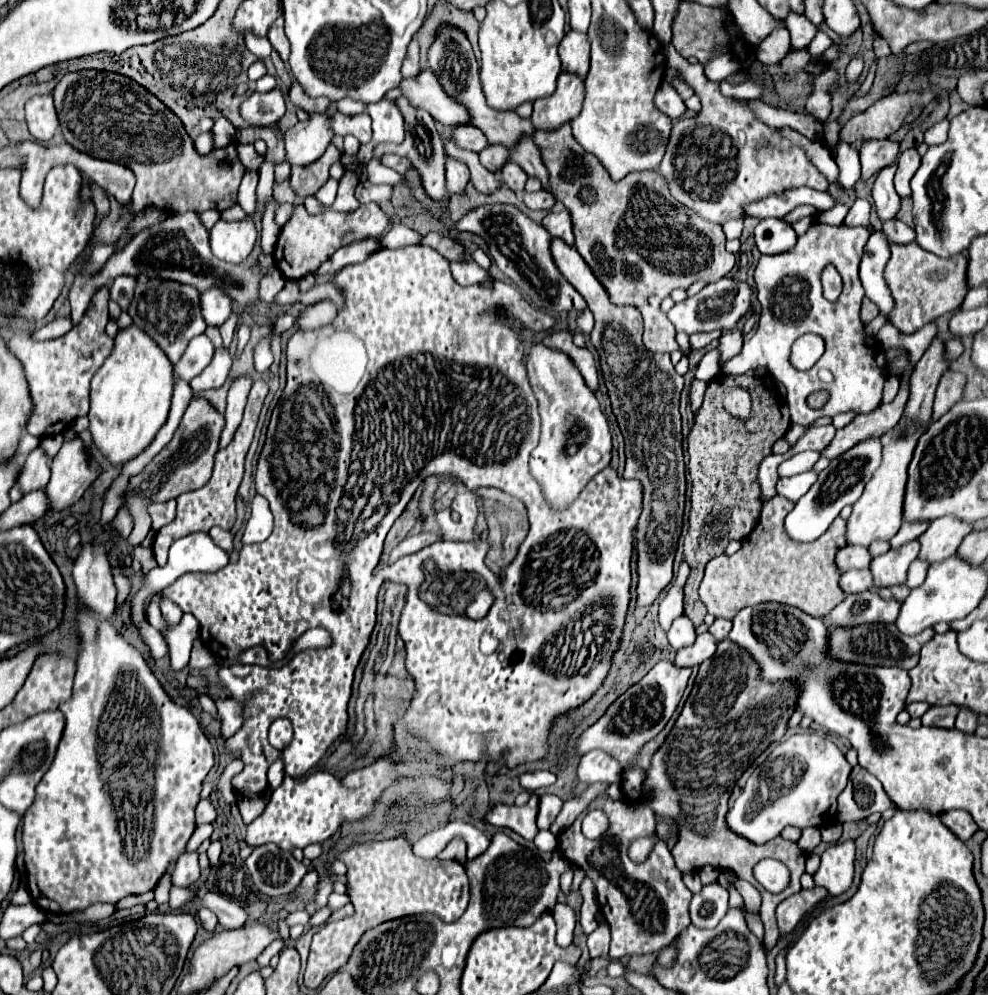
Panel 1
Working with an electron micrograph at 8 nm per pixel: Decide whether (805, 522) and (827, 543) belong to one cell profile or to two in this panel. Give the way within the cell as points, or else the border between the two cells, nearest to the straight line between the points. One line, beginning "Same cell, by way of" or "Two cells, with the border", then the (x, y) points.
Two cells, with the border (795, 503), (794, 509), (786, 516), (785, 529), (789, 537), (798, 542), (813, 542), (816, 538), (820, 538), (830, 527), (830, 524), (840, 515)

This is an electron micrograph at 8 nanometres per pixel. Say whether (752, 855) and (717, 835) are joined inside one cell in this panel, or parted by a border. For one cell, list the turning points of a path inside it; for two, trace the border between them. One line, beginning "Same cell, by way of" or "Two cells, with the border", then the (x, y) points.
Same cell, by way of (733, 851)

